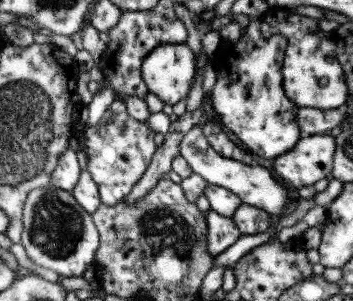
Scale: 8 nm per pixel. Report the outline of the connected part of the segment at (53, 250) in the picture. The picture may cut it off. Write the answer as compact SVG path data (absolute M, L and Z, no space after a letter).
M50 183L33 188L26 195L21 211L22 232L19 244L32 263L68 277L81 276L93 267L99 236L91 215L74 200L71 193Z

